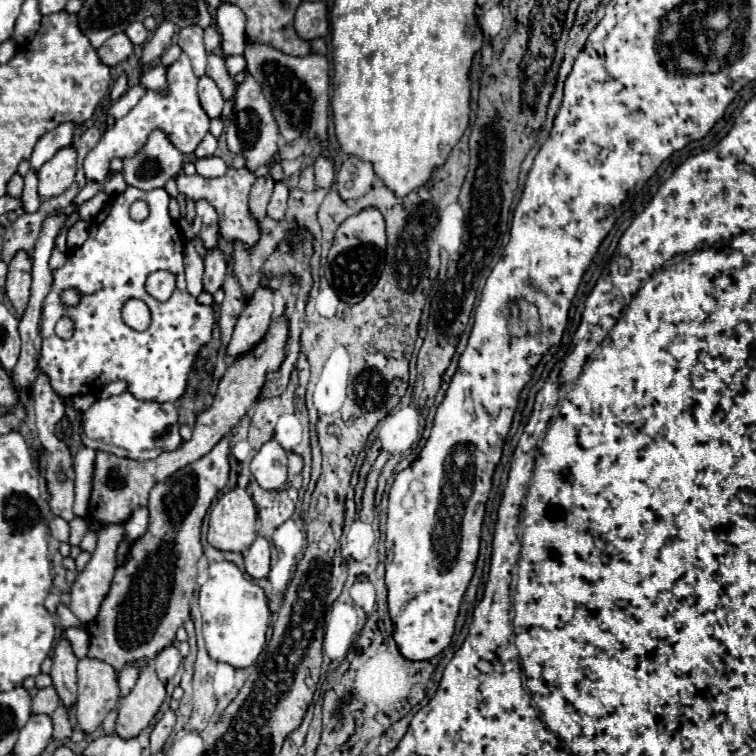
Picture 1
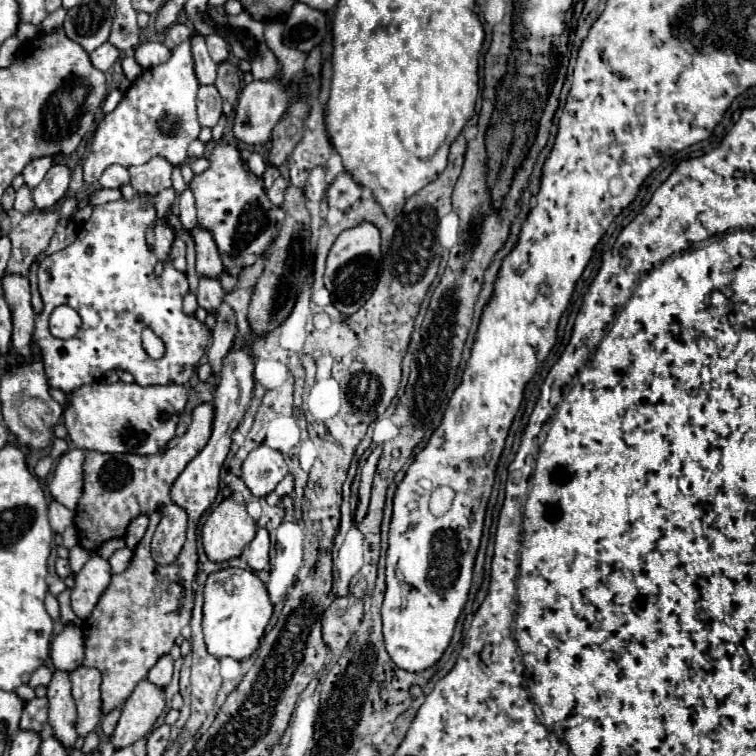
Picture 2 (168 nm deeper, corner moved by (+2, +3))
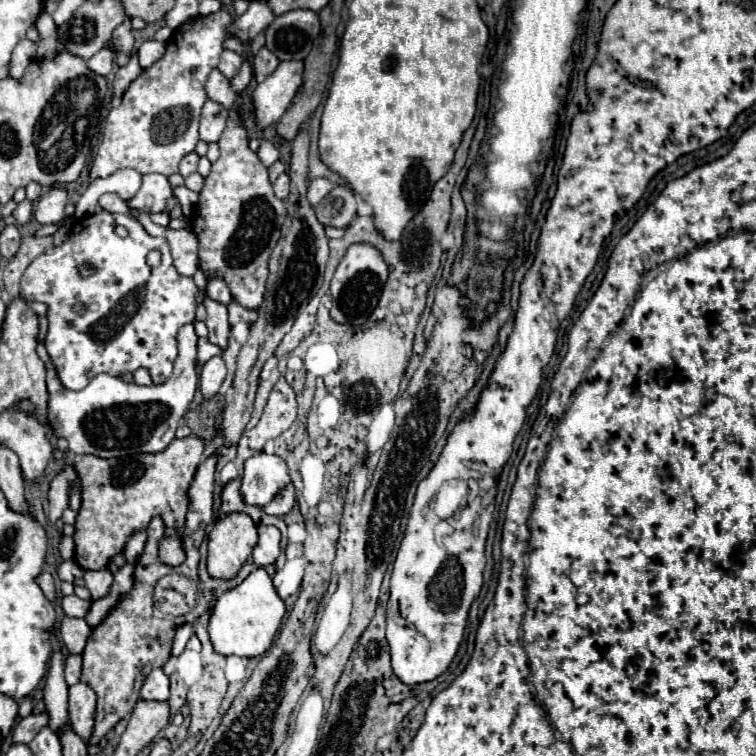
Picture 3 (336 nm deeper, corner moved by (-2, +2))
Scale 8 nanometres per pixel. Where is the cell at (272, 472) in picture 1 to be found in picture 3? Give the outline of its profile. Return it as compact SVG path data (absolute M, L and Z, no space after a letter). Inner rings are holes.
M260 452L244 462L240 492L246 504L264 508L288 484L288 466L280 456Z

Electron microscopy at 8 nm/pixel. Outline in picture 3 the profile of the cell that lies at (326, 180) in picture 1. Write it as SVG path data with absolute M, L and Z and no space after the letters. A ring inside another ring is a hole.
M316 178L316 180L312 180L310 186L308 186L308 202L310 202L312 206L316 206L332 188L334 188L334 186L332 186L326 178Z

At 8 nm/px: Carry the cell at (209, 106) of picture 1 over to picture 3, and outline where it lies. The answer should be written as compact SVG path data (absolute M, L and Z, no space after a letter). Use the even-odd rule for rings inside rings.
M208 100L202 108L202 118L200 118L200 140L204 142L218 142L224 128L226 128L228 112L224 106Z

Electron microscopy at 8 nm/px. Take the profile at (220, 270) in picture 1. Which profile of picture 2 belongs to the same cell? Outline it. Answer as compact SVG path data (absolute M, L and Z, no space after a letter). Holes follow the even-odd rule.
M200 277L200 285L198 285L198 305L204 307L206 311L212 311L212 309L218 309L220 301L224 299L224 289L220 285L220 279L214 279L214 277Z

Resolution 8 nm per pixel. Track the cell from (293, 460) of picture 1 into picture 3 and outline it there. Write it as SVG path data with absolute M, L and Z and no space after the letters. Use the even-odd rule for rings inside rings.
M288 484L266 508L264 512L266 514L272 514L272 516L286 516L296 504L296 490L292 484Z

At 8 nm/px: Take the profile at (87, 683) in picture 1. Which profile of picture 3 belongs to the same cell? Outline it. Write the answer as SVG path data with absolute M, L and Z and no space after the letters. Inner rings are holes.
M78 682L70 686L68 696L68 714L70 714L70 726L82 740L88 740L94 730L94 710L96 710L96 694L90 686Z

